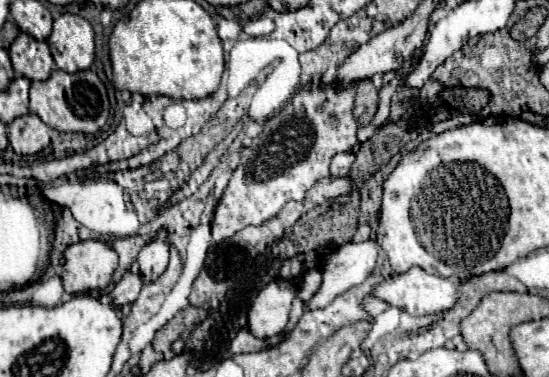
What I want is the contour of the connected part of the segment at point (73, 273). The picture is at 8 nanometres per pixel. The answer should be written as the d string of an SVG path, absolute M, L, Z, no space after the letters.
M84 240L64 250L62 282L70 294L104 288L118 266L118 254L102 240Z

